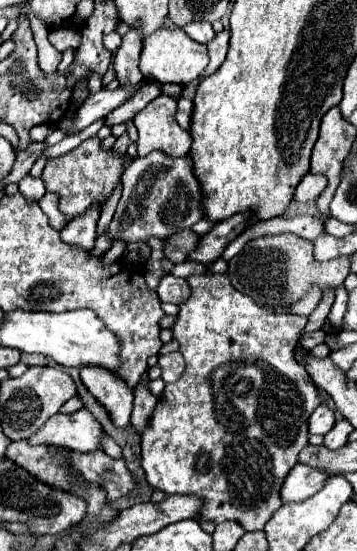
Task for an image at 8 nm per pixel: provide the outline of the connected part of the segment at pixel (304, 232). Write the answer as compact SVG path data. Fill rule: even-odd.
M293 216L293 218L273 218L273 220L259 220L253 226L249 226L239 238L235 238L223 252L223 260L231 260L247 240L253 240L257 236L271 236L271 234L283 234L293 232L301 238L315 240L325 230L323 222L313 216Z

